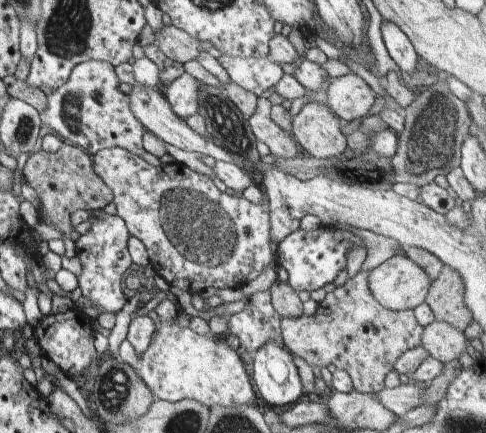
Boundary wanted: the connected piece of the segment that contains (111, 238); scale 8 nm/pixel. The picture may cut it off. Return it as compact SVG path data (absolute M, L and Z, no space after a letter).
M106 212L103 215L93 215L89 218L91 229L75 242L77 257L81 261L81 275L78 277L78 286L82 295L93 301L99 313L117 313L127 299L123 294L123 275L133 265L127 241L130 233L127 224L119 216L112 216Z

